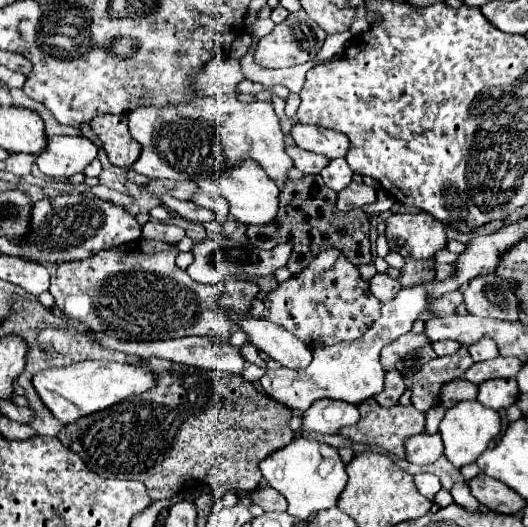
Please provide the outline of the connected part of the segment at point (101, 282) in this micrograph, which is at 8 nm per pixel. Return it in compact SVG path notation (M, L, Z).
M134 240L112 250L102 250L92 258L58 264L50 276L50 292L56 306L76 322L82 322L90 332L106 334L120 340L166 340L182 336L218 336L228 340L236 324L228 322L226 310L246 312L258 294L258 286L244 278L226 278L218 284L200 284L188 276L186 270L176 266L176 246L156 240Z

